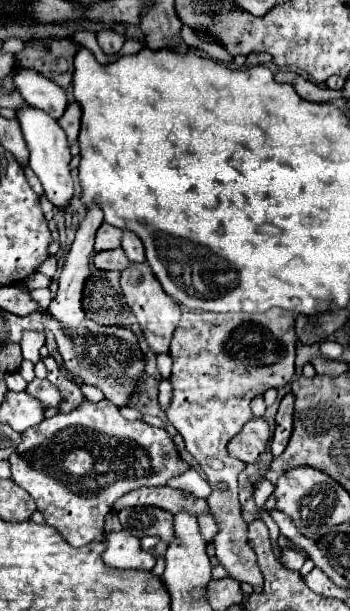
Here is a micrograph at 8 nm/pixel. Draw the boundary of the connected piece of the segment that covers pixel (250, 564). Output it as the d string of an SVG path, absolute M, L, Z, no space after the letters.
M188 311L182 313L180 323L174 331L174 339L170 345L172 357L172 401L166 409L168 421L176 427L176 431L184 437L188 453L196 459L202 473L206 475L212 493L208 495L210 513L218 525L218 533L214 537L216 557L224 565L228 577L248 583L254 593L262 593L264 577L256 563L256 553L248 545L248 525L242 519L242 509L238 503L238 475L246 467L240 459L228 455L230 439L252 419L250 401L256 395L262 395L270 387L284 387L290 383L294 375L294 351L296 351L296 333L294 333L294 317L288 311L268 311L264 315L234 315L232 313L204 313L204 311Z

